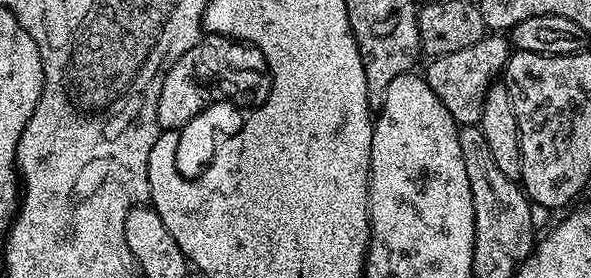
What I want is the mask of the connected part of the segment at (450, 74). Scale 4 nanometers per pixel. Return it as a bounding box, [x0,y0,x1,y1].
[423,34,511,126]

